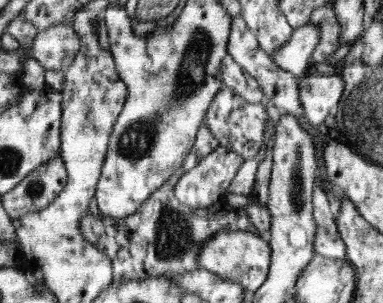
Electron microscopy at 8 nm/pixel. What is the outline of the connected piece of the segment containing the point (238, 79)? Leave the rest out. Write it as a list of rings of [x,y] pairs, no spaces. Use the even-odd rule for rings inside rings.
[[[227,55],[223,59],[221,67],[221,77],[224,80],[224,86],[227,86],[235,92],[235,95],[242,97],[248,102],[265,102],[264,93],[261,91],[257,80],[248,74],[232,55]]]

